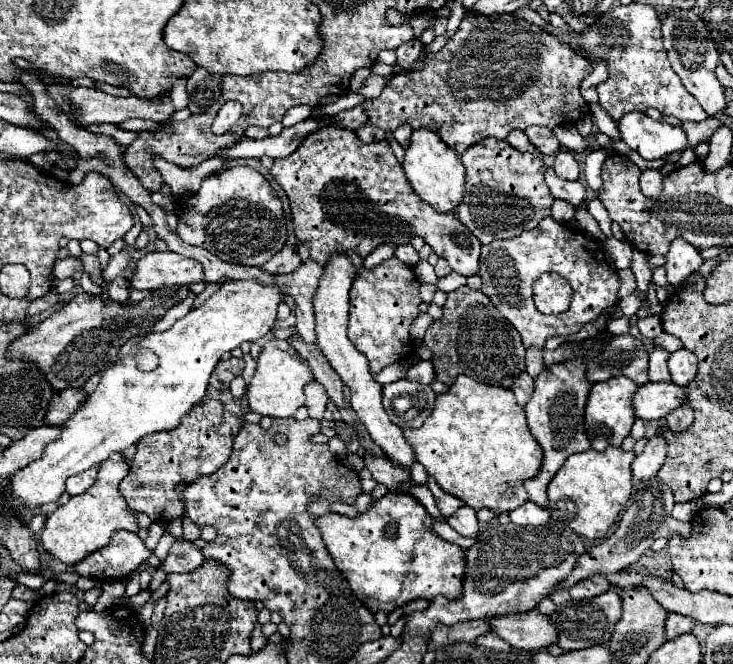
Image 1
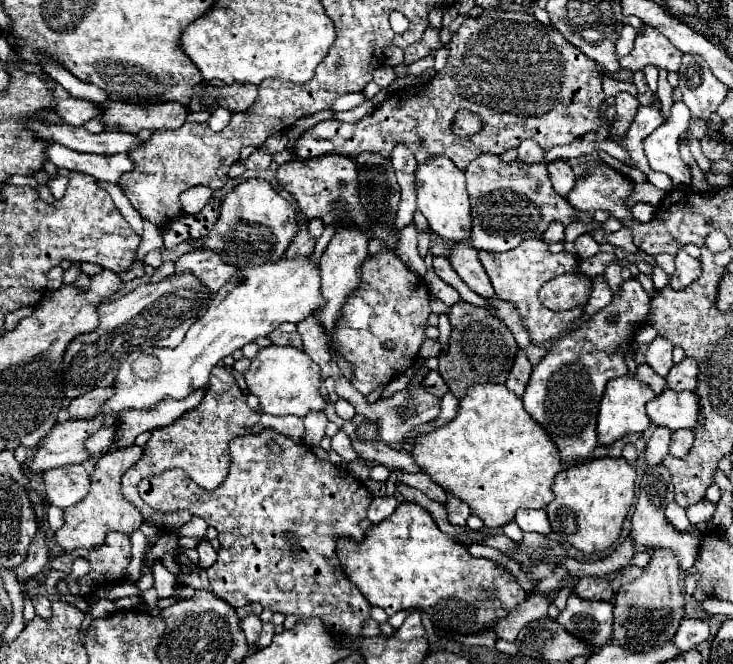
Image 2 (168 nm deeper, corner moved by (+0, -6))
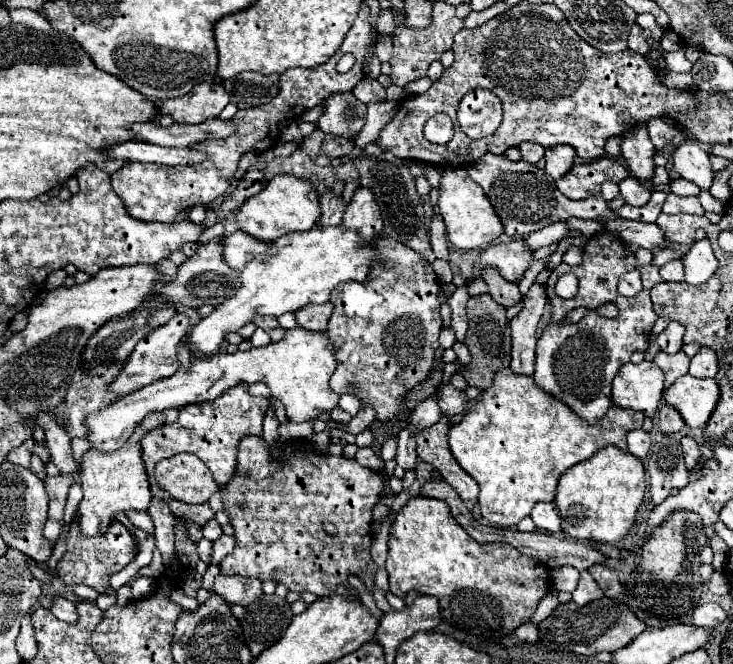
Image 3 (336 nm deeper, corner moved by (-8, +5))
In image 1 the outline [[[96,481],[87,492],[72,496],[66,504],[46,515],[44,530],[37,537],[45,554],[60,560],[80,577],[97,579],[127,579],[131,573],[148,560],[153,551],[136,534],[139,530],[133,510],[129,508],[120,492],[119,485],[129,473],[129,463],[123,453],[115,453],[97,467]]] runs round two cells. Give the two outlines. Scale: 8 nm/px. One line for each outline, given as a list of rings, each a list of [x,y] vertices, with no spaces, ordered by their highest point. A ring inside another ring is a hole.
[[[115,453],[97,467],[96,481],[87,492],[72,496],[66,504],[59,506],[49,516],[46,515],[44,530],[37,537],[45,554],[60,560],[60,565],[67,565],[69,569],[78,565],[84,558],[110,544],[113,534],[118,530],[137,533],[139,530],[133,510],[129,508],[120,492],[119,485],[129,473],[129,463],[125,461],[123,453]]]
[[[123,529],[113,534],[110,544],[84,558],[72,570],[80,577],[97,579],[98,583],[105,579],[127,579],[152,554],[136,533]]]

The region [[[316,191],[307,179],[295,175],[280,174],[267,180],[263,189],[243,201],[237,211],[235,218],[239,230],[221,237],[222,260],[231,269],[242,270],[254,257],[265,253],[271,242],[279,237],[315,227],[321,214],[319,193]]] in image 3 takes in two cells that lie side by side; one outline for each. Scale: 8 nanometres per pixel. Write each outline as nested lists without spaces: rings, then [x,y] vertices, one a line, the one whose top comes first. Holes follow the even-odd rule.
[[[280,174],[267,180],[263,189],[243,201],[236,213],[236,225],[239,231],[264,242],[277,241],[287,233],[308,231],[316,226],[321,209],[319,193],[307,179],[290,174]]]
[[[235,231],[231,235],[222,236],[220,246],[222,248],[222,260],[231,269],[242,270],[246,263],[254,260],[254,257],[265,253],[271,247],[271,242],[264,242],[247,236],[244,231]]]

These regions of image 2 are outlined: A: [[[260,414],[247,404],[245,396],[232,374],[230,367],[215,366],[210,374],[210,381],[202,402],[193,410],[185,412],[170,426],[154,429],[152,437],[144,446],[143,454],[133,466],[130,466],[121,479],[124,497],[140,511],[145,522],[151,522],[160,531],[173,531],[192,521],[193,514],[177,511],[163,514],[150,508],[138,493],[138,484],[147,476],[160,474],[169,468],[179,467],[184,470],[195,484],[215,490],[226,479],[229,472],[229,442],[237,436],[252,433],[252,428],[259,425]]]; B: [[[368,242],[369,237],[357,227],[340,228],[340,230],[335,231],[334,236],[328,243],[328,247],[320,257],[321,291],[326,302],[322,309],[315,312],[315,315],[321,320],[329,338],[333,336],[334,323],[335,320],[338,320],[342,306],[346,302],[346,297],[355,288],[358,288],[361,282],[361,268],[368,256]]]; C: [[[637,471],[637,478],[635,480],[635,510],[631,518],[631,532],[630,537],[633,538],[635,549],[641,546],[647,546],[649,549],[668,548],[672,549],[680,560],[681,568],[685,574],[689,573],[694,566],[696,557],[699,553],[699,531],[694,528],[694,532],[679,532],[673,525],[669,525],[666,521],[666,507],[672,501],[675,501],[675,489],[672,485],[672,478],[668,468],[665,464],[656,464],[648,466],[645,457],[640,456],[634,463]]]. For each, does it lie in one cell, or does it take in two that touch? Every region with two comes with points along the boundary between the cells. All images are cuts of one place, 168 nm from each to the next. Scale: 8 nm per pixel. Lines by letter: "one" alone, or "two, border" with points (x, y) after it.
A: one
B: one
C: one

